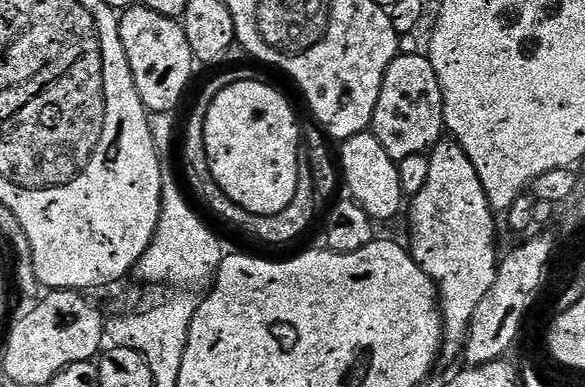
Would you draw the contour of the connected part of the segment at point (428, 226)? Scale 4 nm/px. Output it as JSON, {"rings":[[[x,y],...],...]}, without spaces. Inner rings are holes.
{"rings":[[[444,137],[431,148],[429,152],[429,178],[425,181],[425,186],[422,187],[421,193],[413,196],[409,203],[409,211],[411,207],[411,243],[409,242],[409,250],[411,256],[417,261],[417,265],[421,265],[421,269],[425,269],[425,273],[430,277],[439,292],[439,302],[443,312],[443,337],[444,342],[442,354],[455,355],[460,354],[461,344],[466,340],[470,329],[471,318],[474,310],[477,309],[478,302],[481,301],[491,290],[495,281],[495,274],[499,268],[501,255],[500,252],[495,252],[495,219],[496,212],[492,211],[491,203],[487,200],[485,189],[481,185],[481,177],[477,177],[477,169],[473,169],[473,161],[465,153],[463,146],[450,137]]]}

